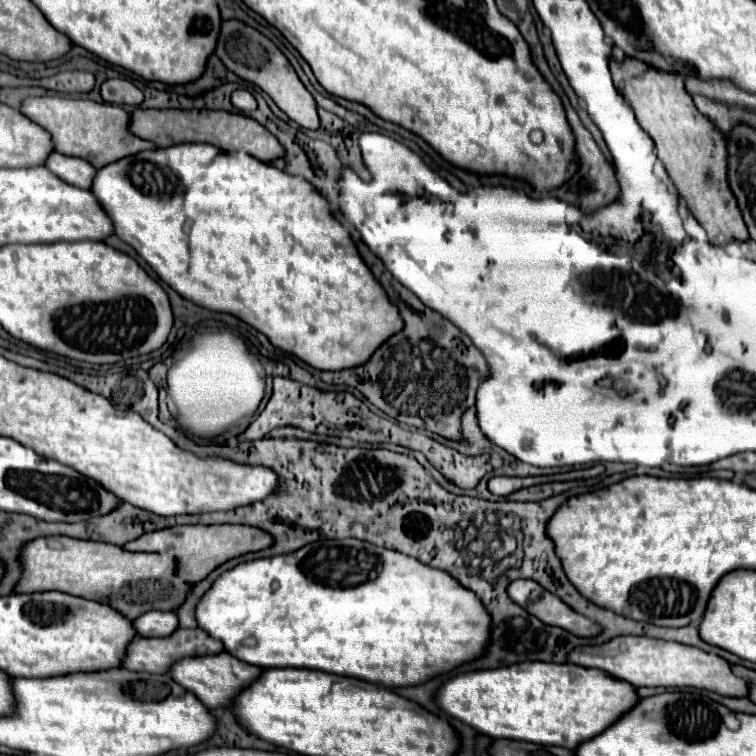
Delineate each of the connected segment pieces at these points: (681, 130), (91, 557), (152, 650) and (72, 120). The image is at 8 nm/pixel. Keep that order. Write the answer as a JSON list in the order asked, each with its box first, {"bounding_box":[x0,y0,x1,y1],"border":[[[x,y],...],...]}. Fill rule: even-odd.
[{"bounding_box":[609,58,749,244],"border":[[[609,58],[615,88],[631,104],[637,122],[653,138],[657,158],[661,160],[667,176],[673,180],[679,198],[685,202],[691,216],[705,228],[711,244],[723,244],[727,240],[747,242],[749,234],[743,224],[741,212],[727,184],[727,154],[723,134],[705,118],[693,104],[693,98],[685,90],[683,76],[669,76],[669,72],[657,72],[637,58],[615,60]]]},{"bounding_box":[17,536,177,602],"border":[[[47,536],[37,538],[23,546],[23,578],[17,586],[17,592],[45,592],[57,590],[73,596],[81,596],[87,600],[101,602],[101,596],[113,596],[113,592],[121,592],[125,584],[145,584],[145,580],[167,580],[177,576],[175,574],[175,560],[165,554],[147,554],[147,552],[127,552],[121,546],[105,544],[105,542],[91,542],[91,540],[77,540],[69,536]]]},{"bounding_box":[123,628,225,674],"border":[[[179,628],[177,632],[173,632],[167,638],[135,638],[127,648],[123,668],[135,670],[135,672],[169,674],[169,664],[173,664],[173,660],[181,660],[181,656],[203,656],[203,654],[209,656],[209,654],[217,654],[223,650],[225,648],[221,646],[221,642],[213,640],[205,630],[201,630],[201,628],[193,628],[193,630]]]},{"bounding_box":[21,96,157,168],"border":[[[43,96],[43,98],[27,98],[21,106],[21,112],[51,132],[57,152],[89,160],[95,168],[105,168],[105,164],[121,160],[121,156],[133,156],[133,152],[157,148],[157,144],[145,142],[137,138],[133,132],[129,132],[129,112],[121,106],[99,104],[93,100]]]}]

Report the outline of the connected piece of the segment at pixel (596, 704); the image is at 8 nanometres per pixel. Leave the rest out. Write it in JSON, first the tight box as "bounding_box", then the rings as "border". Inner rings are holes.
{"bounding_box":[437,662,637,750],"border":[[[521,662],[507,668],[459,674],[437,692],[437,704],[447,714],[491,738],[557,744],[571,750],[609,728],[637,700],[635,686],[603,670],[547,662]]]}

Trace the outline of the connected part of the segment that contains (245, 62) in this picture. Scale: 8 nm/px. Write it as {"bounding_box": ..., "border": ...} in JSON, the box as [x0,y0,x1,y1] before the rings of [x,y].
{"bounding_box":[217,20,321,130],"border":[[[237,20],[223,22],[223,26],[221,26],[221,40],[219,40],[219,46],[217,46],[217,56],[239,78],[243,78],[243,80],[259,86],[263,92],[267,92],[273,98],[273,102],[291,120],[295,120],[299,126],[309,128],[309,130],[317,130],[321,126],[321,120],[317,116],[317,102],[315,102],[315,98],[303,86],[303,82],[299,80],[297,72],[293,70],[289,60],[283,56],[283,52],[269,38],[265,38],[261,32],[241,24]]]}

